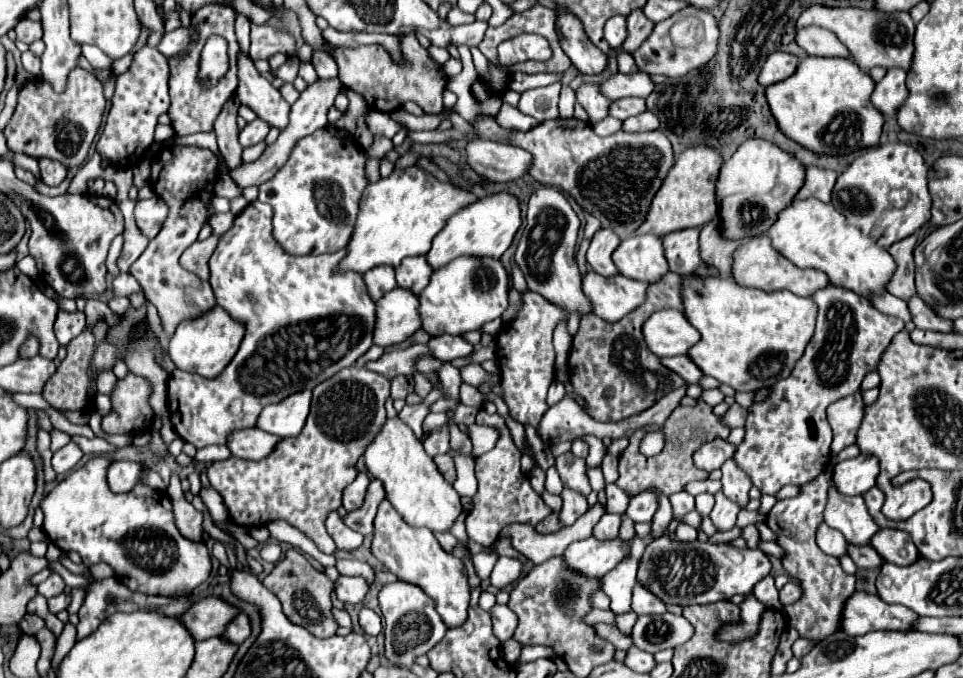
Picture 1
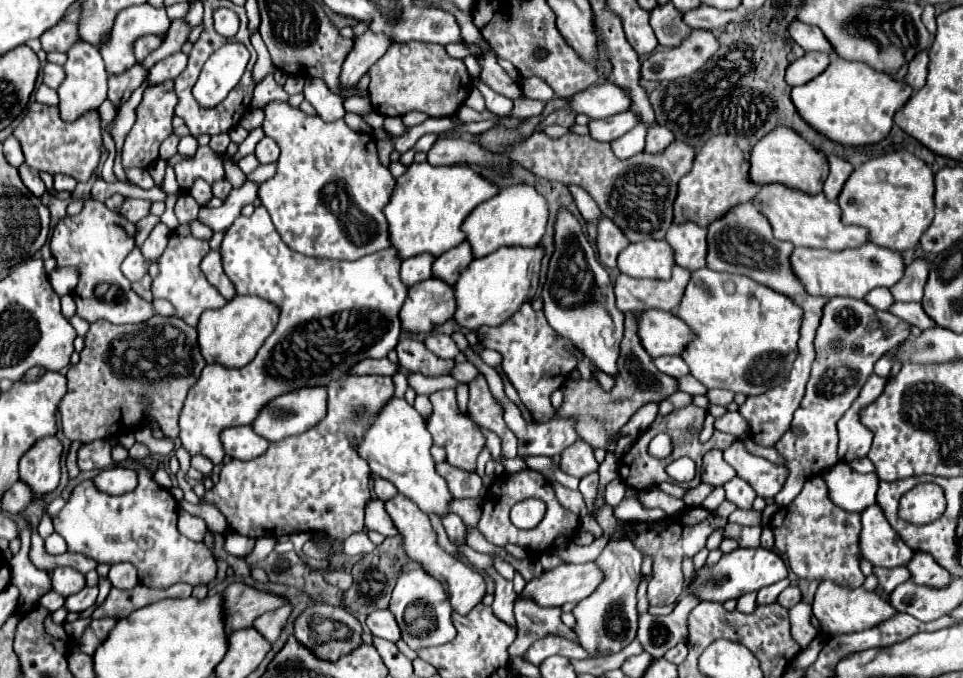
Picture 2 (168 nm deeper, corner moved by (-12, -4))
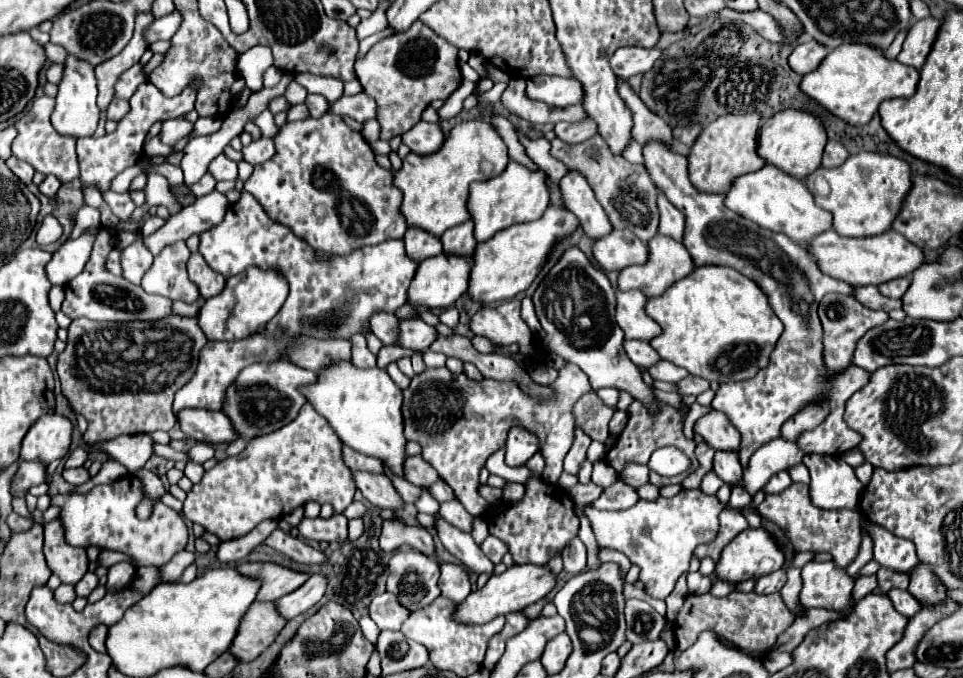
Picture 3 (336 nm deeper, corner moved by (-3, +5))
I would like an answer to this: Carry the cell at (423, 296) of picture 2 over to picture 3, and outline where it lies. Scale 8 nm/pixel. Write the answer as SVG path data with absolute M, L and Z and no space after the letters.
M445 254L427 258L425 262L419 264L407 292L407 304L417 310L419 306L439 310L451 306L459 296L465 294L467 290L467 280L469 280L469 258L445 258Z

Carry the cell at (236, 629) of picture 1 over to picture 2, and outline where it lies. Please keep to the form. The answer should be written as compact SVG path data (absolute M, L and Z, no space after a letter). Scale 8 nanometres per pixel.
M284 605L284 607L280 607L280 609L268 611L268 613L264 613L262 617L258 617L258 619L254 621L254 627L256 627L270 643L274 643L274 641L280 637L282 629L284 629L290 613L292 613L292 609L294 609L292 605Z

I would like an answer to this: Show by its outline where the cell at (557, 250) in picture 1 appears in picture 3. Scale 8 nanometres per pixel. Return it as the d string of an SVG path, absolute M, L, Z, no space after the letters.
M569 246L533 294L537 318L545 330L543 348L577 364L591 382L591 388L621 388L645 402L651 414L657 410L651 388L643 382L639 368L623 350L623 330L615 320L615 288L605 272L595 266L579 246Z

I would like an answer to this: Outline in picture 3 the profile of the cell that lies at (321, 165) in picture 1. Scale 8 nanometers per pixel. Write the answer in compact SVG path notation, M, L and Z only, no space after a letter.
M325 114L321 118L305 118L295 122L287 120L271 140L277 150L275 156L269 162L255 166L253 174L243 184L243 190L259 200L271 220L291 228L295 236L311 244L315 250L339 256L351 254L367 244L403 238L407 226L401 214L397 214L401 192L391 186L391 170L385 170L375 162L369 142L357 130L349 128L341 116Z

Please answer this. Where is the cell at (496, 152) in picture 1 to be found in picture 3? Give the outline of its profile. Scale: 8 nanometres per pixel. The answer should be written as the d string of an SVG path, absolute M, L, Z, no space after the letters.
M417 122L409 132L403 134L403 142L417 154L433 154L445 144L445 136L439 124L431 122Z

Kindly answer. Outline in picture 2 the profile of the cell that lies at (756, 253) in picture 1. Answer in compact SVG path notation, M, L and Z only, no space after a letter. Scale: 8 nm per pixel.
M866 243L862 247L846 249L846 251L822 251L822 249L796 247L790 261L796 277L804 283L810 295L824 295L824 297L842 295L854 299L862 299L868 291L876 287L890 289L894 283L898 283L898 279L902 279L902 271L906 267L904 257L898 251L890 251L874 243Z

